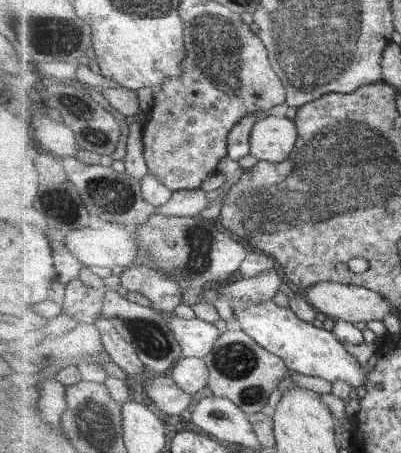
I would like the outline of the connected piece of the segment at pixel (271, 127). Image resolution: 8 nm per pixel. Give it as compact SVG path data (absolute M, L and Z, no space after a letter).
M262 116L251 132L251 155L260 161L281 164L295 150L298 138L298 127L294 120Z

